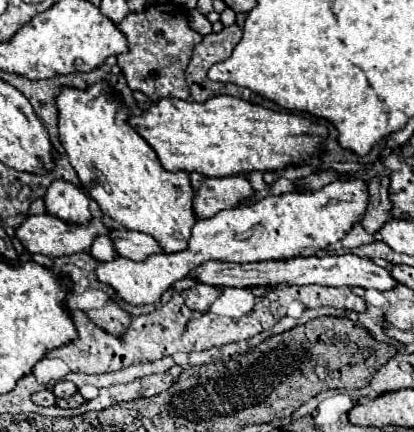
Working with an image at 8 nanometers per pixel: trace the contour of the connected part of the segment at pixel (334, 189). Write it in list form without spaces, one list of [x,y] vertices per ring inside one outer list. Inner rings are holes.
[[[363,179],[335,181],[319,191],[307,193],[283,193],[267,195],[253,205],[237,205],[219,211],[211,219],[197,221],[189,247],[179,253],[159,253],[145,261],[131,261],[117,257],[109,263],[99,263],[97,277],[109,283],[117,295],[133,305],[157,303],[165,289],[175,281],[183,279],[193,267],[205,261],[229,261],[229,263],[257,263],[269,259],[291,259],[301,255],[305,249],[321,251],[337,241],[341,241],[353,225],[369,209],[369,187]],[[253,235],[253,237],[251,237]],[[250,239],[251,241],[245,241]]]

